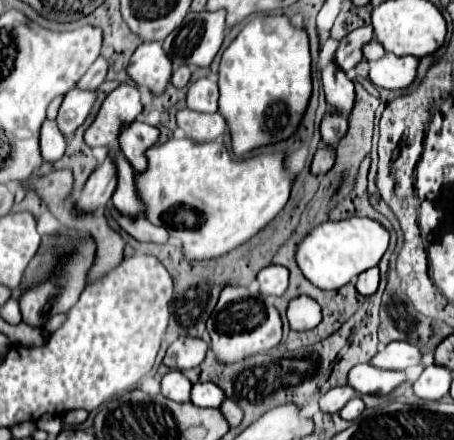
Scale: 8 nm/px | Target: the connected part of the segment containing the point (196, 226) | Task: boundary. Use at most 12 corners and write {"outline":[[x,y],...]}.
{"outline":[[172,138],[136,172],[188,260],[230,252],[288,202],[284,154]]}

